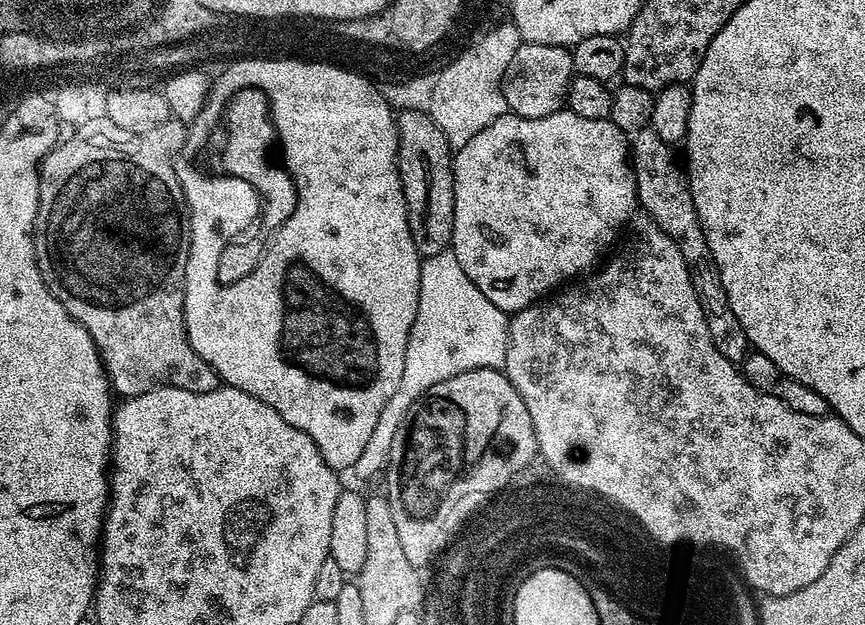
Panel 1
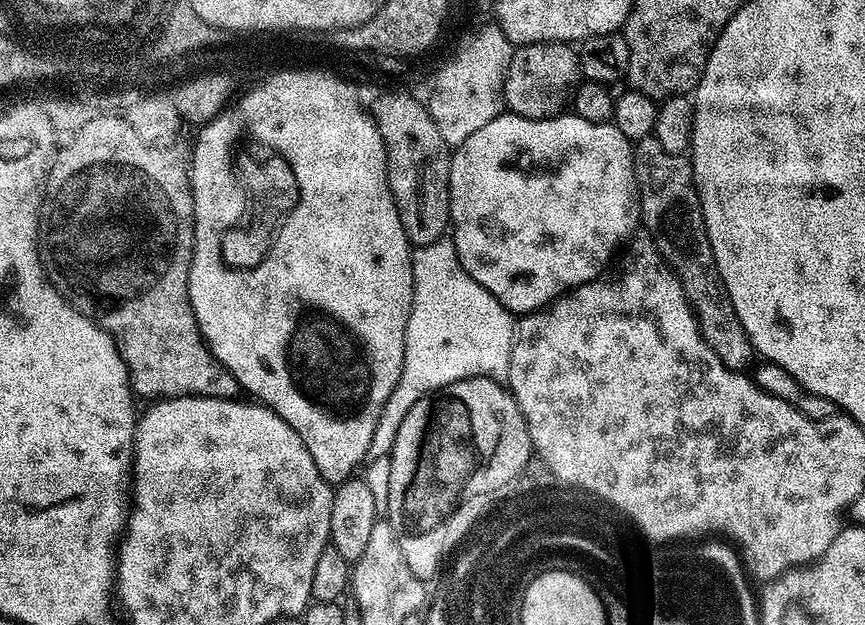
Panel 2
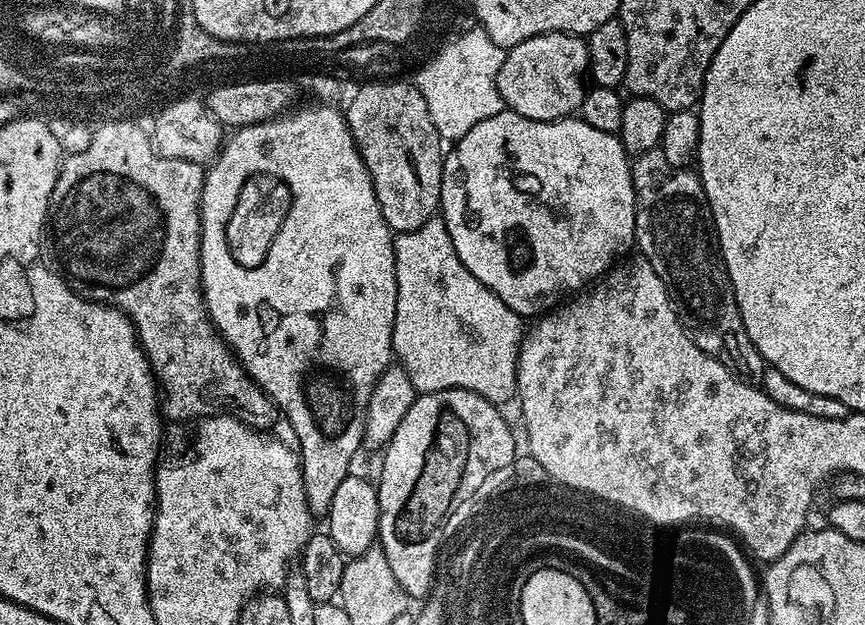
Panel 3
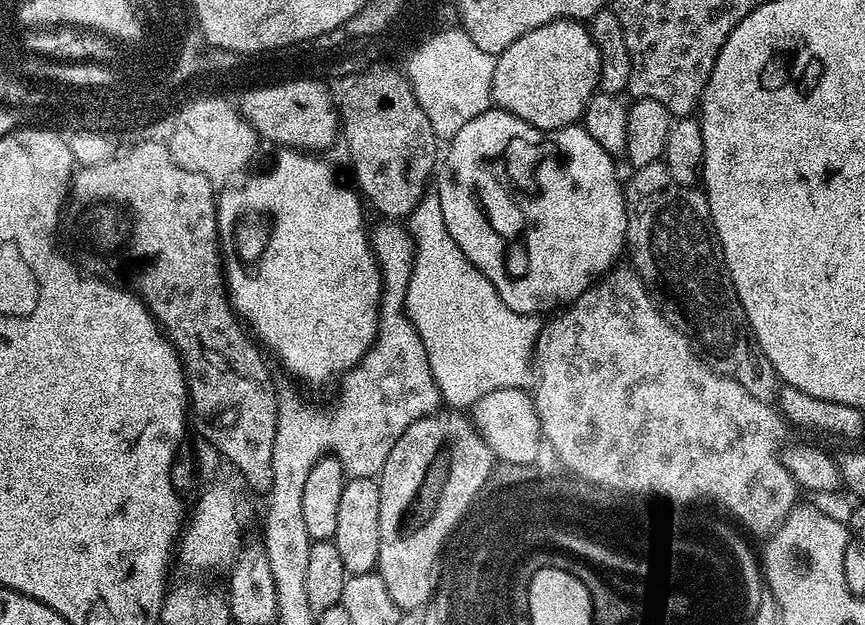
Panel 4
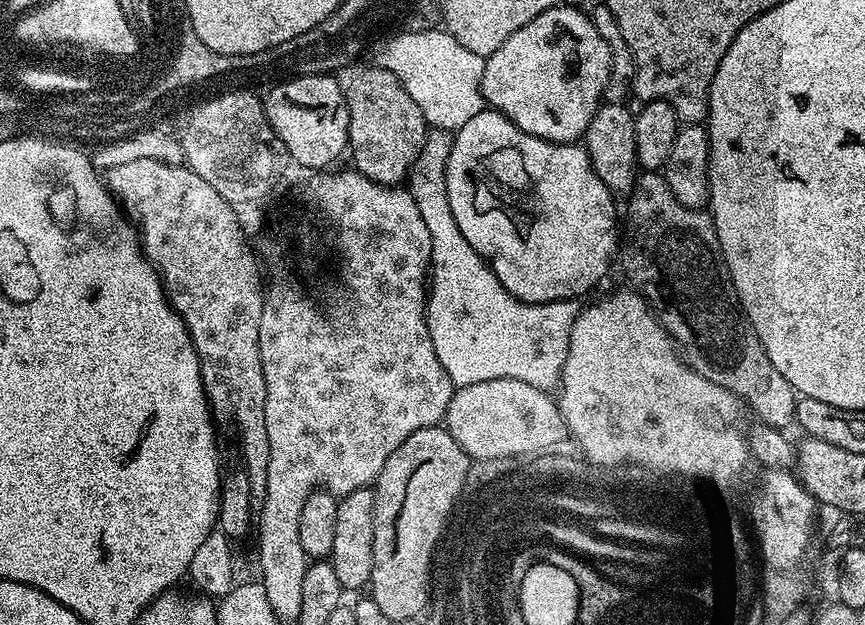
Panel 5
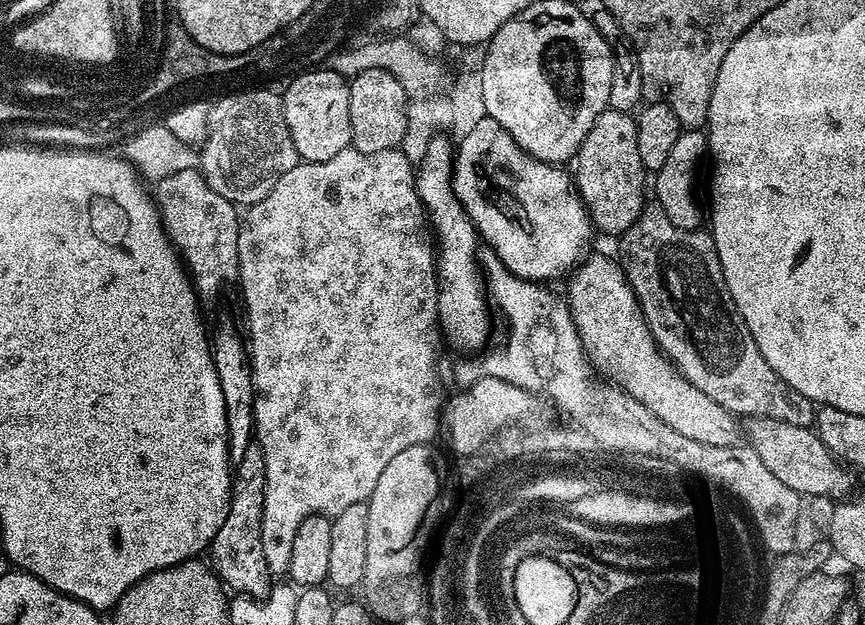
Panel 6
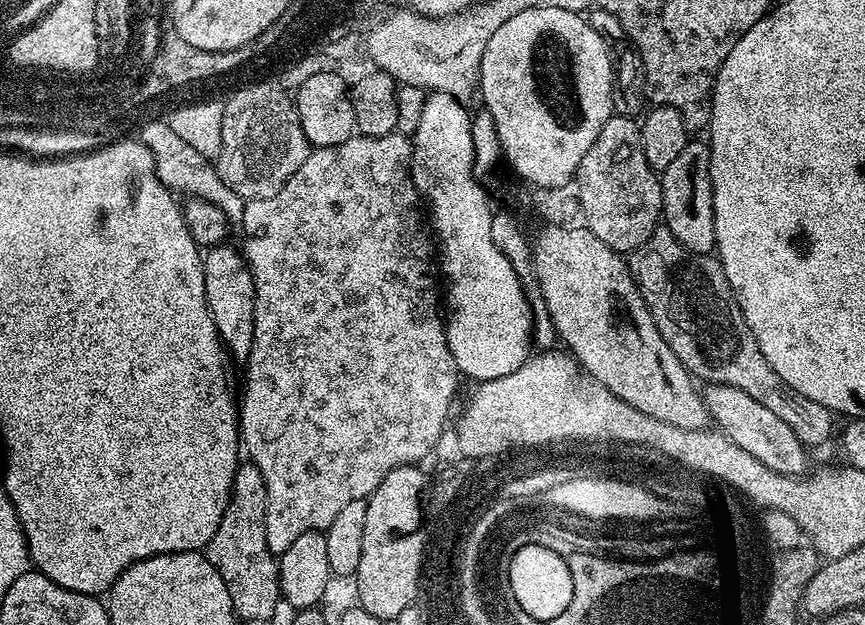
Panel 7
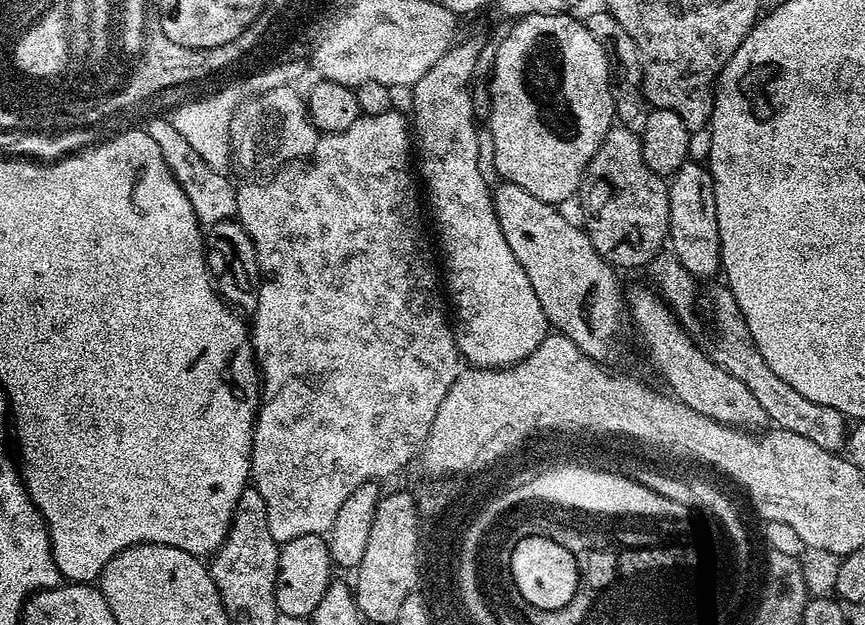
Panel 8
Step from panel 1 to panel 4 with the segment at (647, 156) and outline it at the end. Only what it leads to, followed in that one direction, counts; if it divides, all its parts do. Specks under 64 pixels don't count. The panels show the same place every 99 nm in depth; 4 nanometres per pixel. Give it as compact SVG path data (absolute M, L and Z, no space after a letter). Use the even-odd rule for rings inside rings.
M663 162L642 166L631 174L624 184L628 207L626 256L632 259L631 267L649 285L660 284L654 292L660 299L658 307L664 319L692 341L692 347L708 367L746 386L754 398L775 401L778 377L766 354L756 345L756 337L734 290L712 225L707 196L699 187L678 182Z

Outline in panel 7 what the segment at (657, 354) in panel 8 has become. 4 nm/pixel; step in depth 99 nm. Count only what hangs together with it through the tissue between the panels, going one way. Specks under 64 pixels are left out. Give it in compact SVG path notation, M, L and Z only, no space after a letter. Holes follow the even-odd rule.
M708 384L705 389L702 395L711 423L723 432L730 442L746 450L750 458L762 462L762 466L783 476L799 478L809 471L809 449L798 438L798 434L794 434L794 430L790 430L790 426L786 426L782 418L777 418L771 410L766 410L762 402L750 398L746 390L738 390L734 386Z

